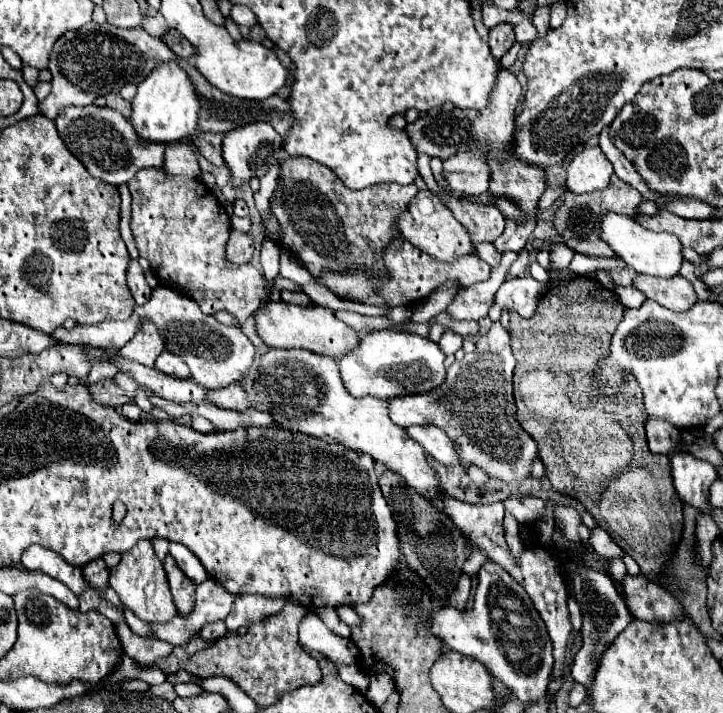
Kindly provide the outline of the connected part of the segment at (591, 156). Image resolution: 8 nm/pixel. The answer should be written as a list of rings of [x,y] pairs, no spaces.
[[[600,147],[584,149],[574,157],[574,161],[568,167],[566,175],[566,187],[572,193],[592,193],[598,189],[608,187],[610,175],[612,175],[612,163],[604,159],[604,153]]]

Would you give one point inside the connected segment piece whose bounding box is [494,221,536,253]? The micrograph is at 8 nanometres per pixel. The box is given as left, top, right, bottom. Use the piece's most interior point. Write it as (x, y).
(514, 238)

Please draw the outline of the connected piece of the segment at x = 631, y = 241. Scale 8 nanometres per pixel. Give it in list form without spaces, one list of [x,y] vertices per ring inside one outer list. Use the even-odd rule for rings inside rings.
[[[604,213],[600,219],[600,239],[618,255],[622,257],[628,267],[636,269],[638,273],[652,275],[652,277],[674,277],[682,265],[682,247],[674,235],[668,233],[654,233],[640,227],[634,219],[620,215],[620,213]]]

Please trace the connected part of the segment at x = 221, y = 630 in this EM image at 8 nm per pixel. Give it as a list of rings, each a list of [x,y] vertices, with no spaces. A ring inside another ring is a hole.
[[[224,621],[208,623],[208,625],[204,625],[204,629],[200,631],[200,637],[202,637],[204,641],[216,641],[216,639],[220,639],[220,637],[224,637],[224,635],[226,635],[226,625],[224,625]]]

